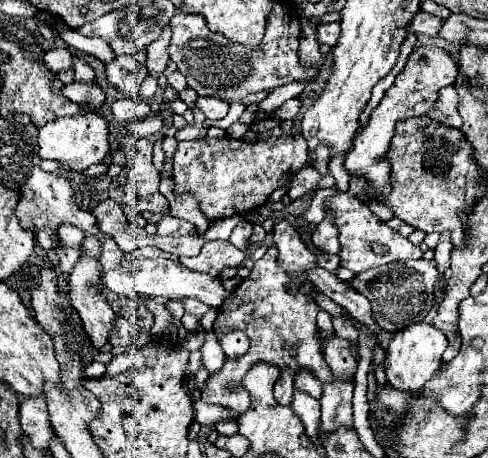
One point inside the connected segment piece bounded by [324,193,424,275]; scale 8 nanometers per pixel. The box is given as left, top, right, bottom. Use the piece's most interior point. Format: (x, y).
(363, 228)

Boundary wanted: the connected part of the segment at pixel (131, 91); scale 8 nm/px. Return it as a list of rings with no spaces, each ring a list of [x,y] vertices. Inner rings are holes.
[[[122,55],[116,57],[112,63],[106,65],[106,77],[108,81],[126,97],[138,97],[144,77],[148,75],[148,69],[138,63],[134,57]]]

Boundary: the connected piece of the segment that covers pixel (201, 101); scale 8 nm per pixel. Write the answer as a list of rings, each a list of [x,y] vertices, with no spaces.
[[[198,97],[196,107],[204,113],[206,119],[212,119],[212,121],[226,117],[226,113],[230,109],[230,105],[226,101],[220,101],[220,99],[214,99],[214,97]]]

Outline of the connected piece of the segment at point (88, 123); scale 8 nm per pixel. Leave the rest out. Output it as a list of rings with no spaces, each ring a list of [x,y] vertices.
[[[98,115],[62,117],[54,123],[46,123],[46,127],[38,131],[38,155],[42,159],[58,161],[62,171],[84,171],[94,163],[102,163],[110,149],[108,137],[108,123]]]

